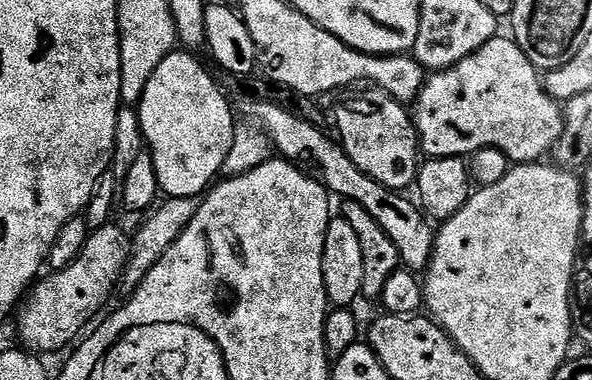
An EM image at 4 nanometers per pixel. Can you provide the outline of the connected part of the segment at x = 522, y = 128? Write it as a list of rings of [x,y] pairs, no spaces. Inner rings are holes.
[[[511,37],[487,41],[487,45],[471,53],[471,57],[465,57],[446,71],[432,72],[421,84],[421,92],[412,104],[411,114],[420,150],[428,158],[470,157],[479,150],[494,147],[501,150],[513,165],[544,160],[559,141],[565,120],[562,104],[545,92],[537,67]]]

